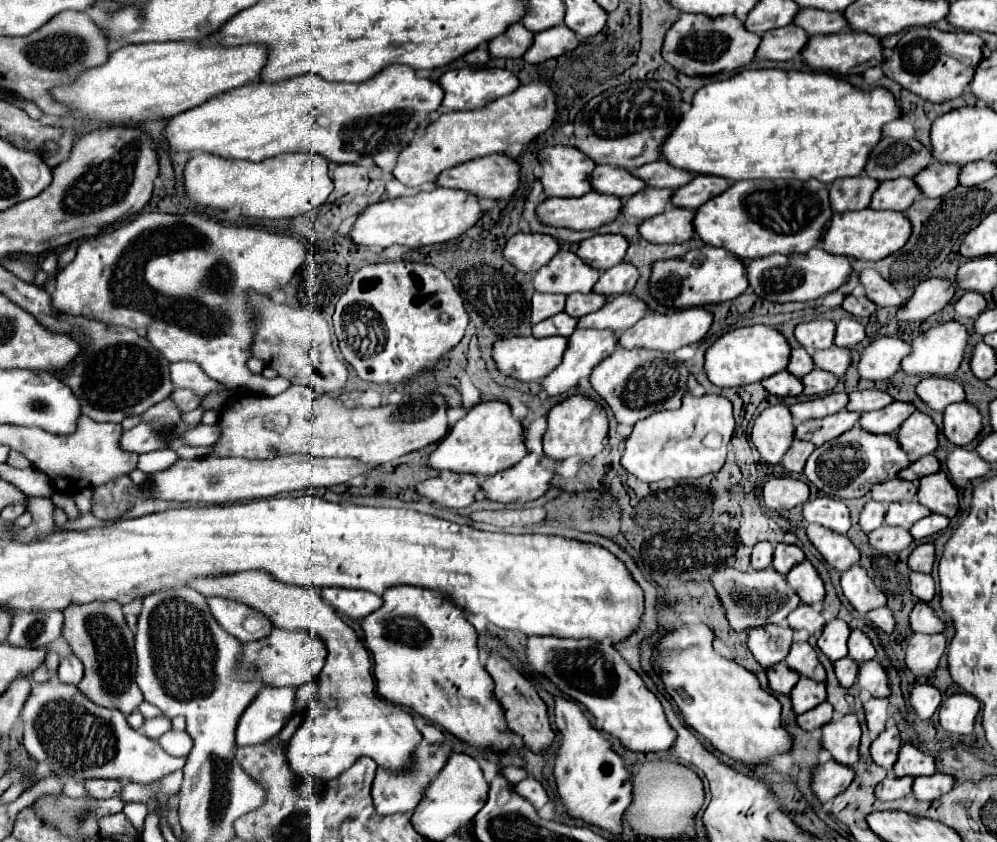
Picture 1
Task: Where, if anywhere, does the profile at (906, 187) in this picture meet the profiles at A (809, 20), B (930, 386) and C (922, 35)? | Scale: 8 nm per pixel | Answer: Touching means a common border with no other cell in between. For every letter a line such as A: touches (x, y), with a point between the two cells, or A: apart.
A: apart
B: apart
C: apart

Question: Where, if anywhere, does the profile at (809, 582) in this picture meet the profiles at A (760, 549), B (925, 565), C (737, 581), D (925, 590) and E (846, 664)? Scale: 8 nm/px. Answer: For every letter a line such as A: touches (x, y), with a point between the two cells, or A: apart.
A: apart
B: apart
C: touches (793, 589)
D: apart
E: apart

